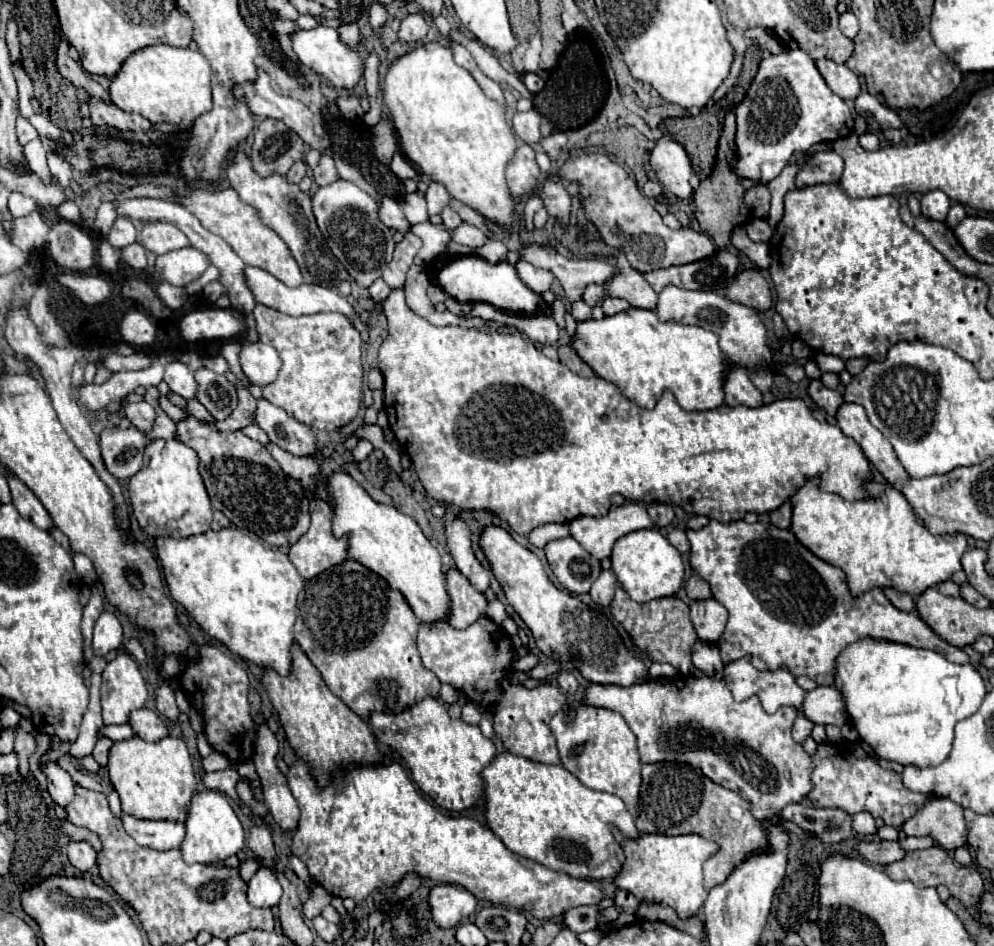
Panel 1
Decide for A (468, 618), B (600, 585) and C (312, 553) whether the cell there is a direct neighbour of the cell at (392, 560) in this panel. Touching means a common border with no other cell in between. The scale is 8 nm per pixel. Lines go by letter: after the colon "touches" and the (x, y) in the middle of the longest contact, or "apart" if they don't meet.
A: touches (449, 596)
B: apart
C: touches (335, 535)

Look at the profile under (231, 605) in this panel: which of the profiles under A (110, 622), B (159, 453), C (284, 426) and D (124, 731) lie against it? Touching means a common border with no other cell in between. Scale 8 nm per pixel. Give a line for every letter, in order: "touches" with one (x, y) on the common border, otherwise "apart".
A: apart
B: touches (182, 538)
C: apart
D: apart

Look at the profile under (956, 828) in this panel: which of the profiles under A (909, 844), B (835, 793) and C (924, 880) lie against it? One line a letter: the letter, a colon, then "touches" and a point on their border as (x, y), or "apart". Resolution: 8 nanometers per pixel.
A: touches (923, 836)
B: touches (915, 812)
C: touches (943, 848)

